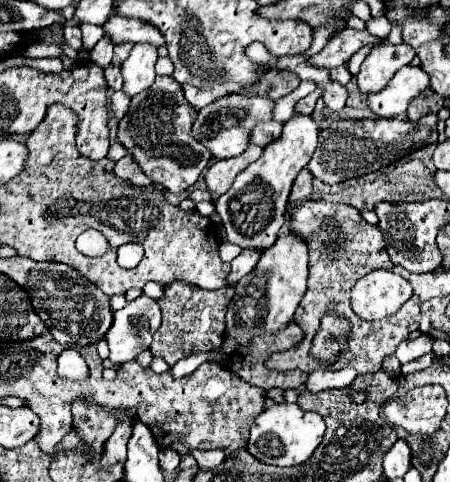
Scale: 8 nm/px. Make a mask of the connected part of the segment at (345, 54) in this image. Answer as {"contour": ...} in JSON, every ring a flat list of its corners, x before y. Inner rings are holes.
{"contour":[[343,29,317,55,313,55,309,59,309,63,313,67,325,67,325,69,347,65,349,57,355,51,359,51,363,45,369,45,369,43,375,43,375,41,379,41,379,39,373,37,369,31]]}

